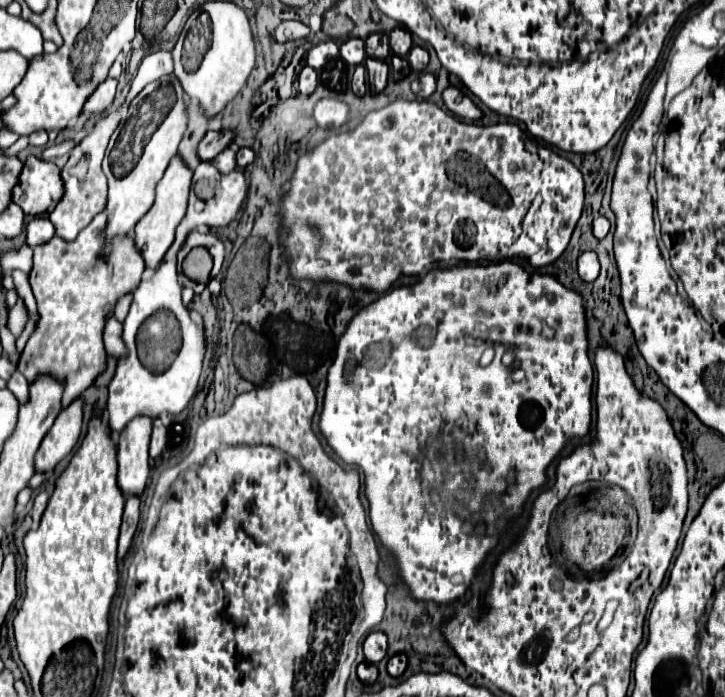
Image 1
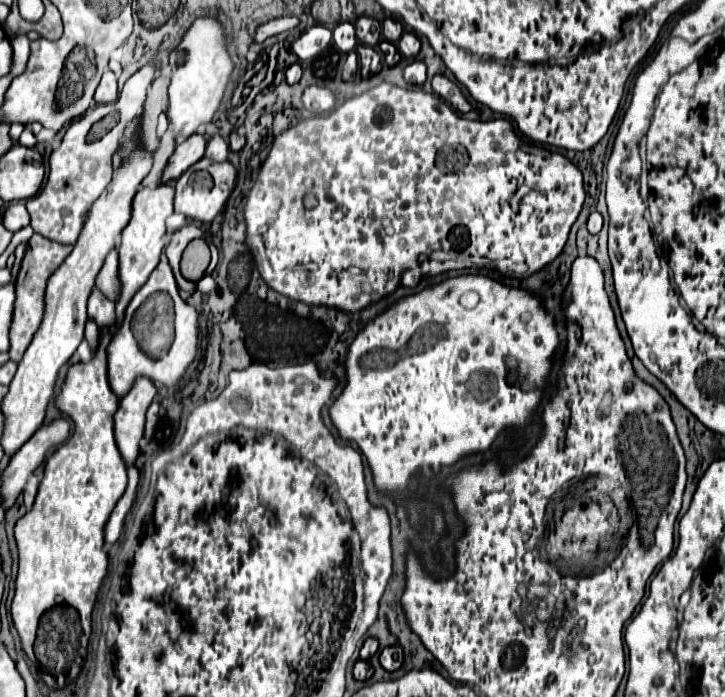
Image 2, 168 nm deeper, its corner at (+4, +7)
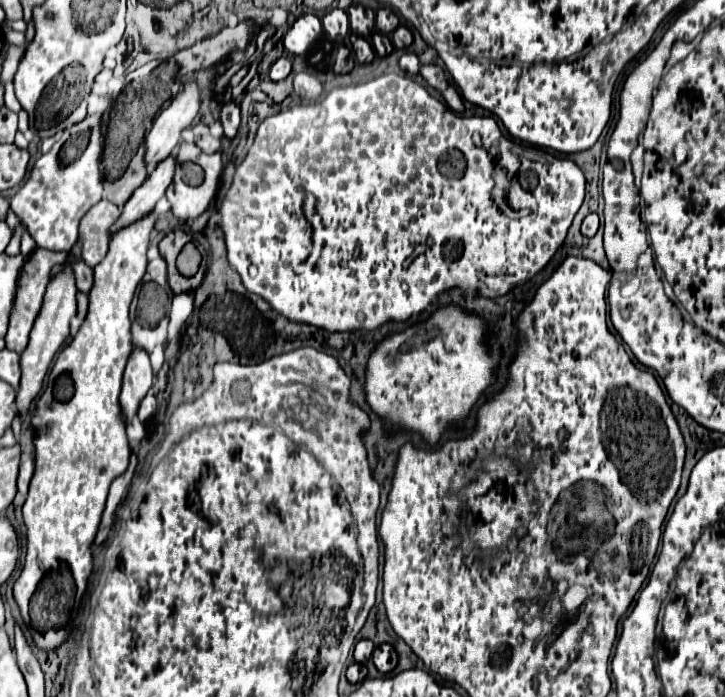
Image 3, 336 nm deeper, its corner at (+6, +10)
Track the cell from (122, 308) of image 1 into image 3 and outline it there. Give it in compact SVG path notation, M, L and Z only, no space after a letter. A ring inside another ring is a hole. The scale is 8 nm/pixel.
M102 199L98 205L86 213L86 217L80 221L80 237L82 237L82 259L86 265L96 267L108 253L110 245L110 227L120 217L120 209Z

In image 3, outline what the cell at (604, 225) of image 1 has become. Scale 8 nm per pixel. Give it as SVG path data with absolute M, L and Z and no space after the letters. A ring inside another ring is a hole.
M590 213L584 223L582 223L582 235L586 237L594 237L598 231L598 215L596 213Z

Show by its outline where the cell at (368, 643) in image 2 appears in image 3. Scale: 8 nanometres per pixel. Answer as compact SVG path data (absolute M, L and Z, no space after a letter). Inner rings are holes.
M362 639L362 641L356 643L354 659L356 659L358 663L364 663L364 661L368 661L368 659L372 657L372 651L374 651L374 643L368 641L368 639Z

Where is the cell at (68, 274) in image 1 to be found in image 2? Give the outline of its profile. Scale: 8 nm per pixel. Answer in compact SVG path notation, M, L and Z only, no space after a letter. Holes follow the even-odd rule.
M34 234L28 242L24 260L22 260L22 268L20 274L16 278L16 304L14 304L14 318L12 318L12 326L10 326L10 360L20 362L22 354L26 352L34 332L40 326L40 318L44 314L44 290L46 290L46 280L48 276L64 262L64 256L68 256L68 252L72 250L72 246L64 246L58 242L52 242L44 236Z

